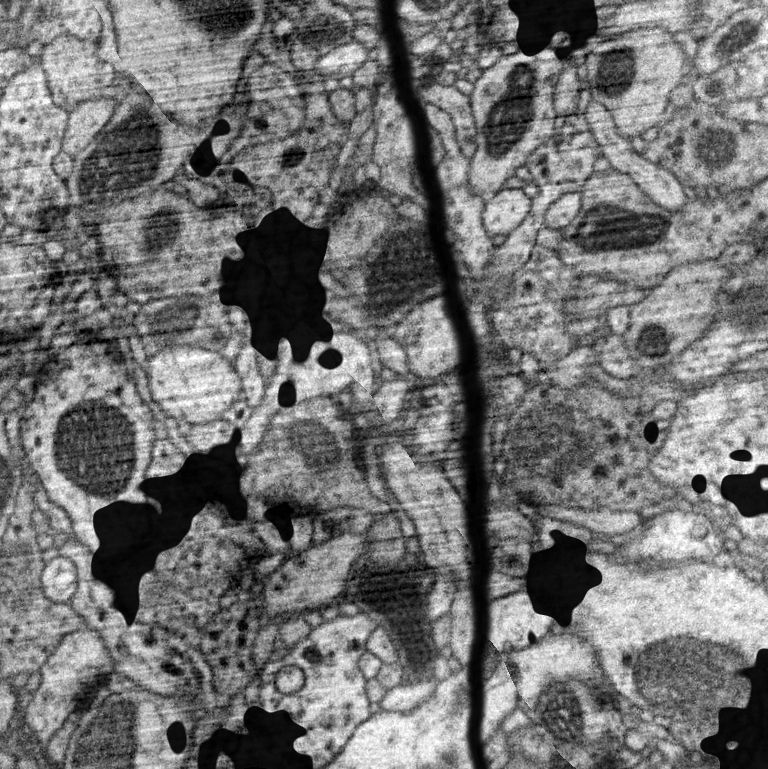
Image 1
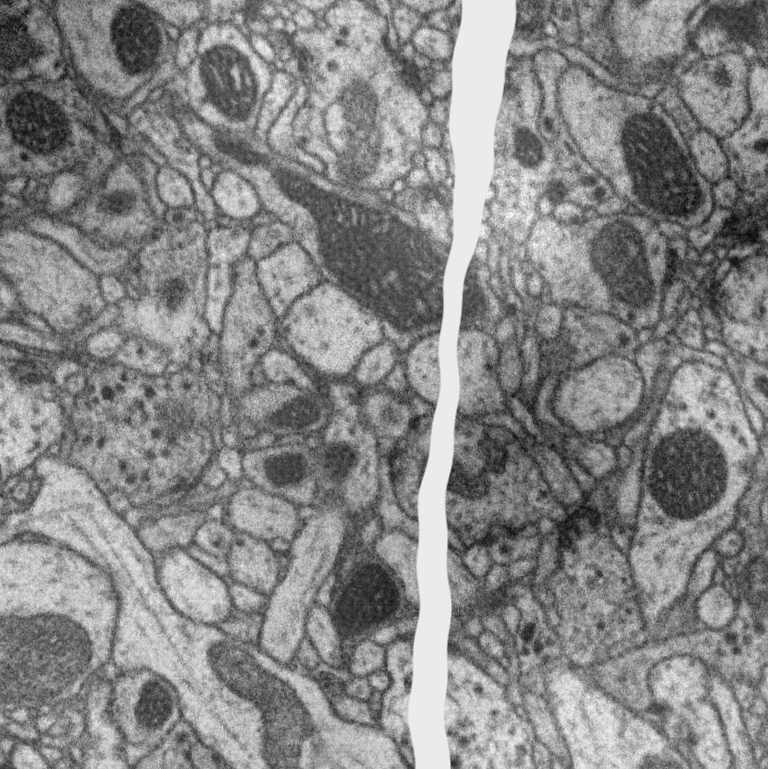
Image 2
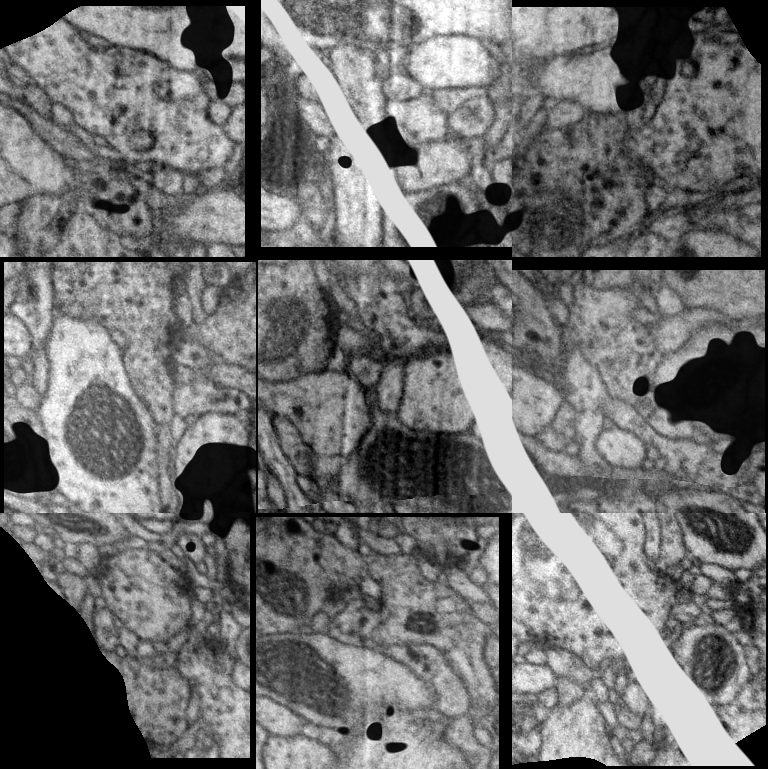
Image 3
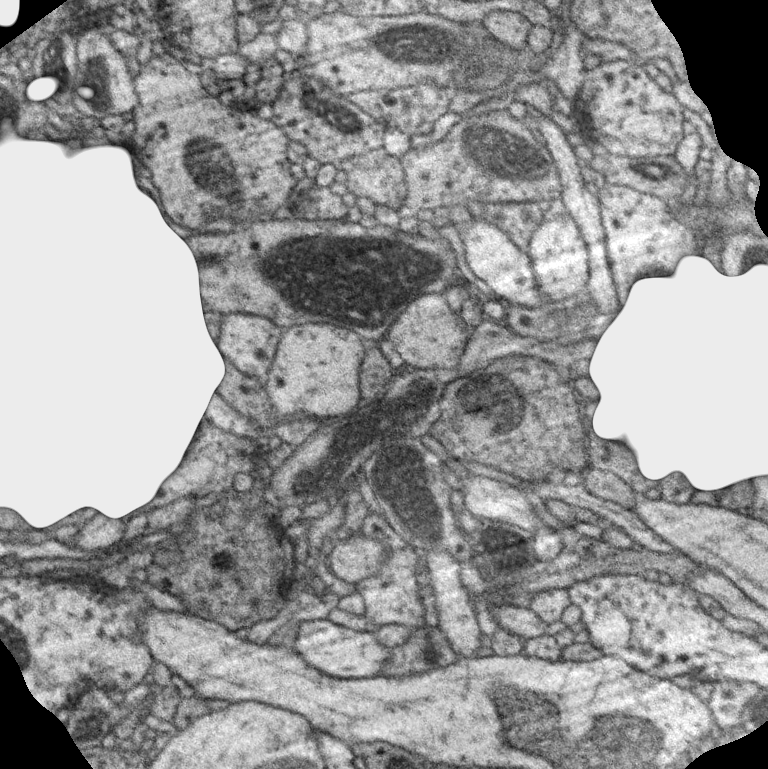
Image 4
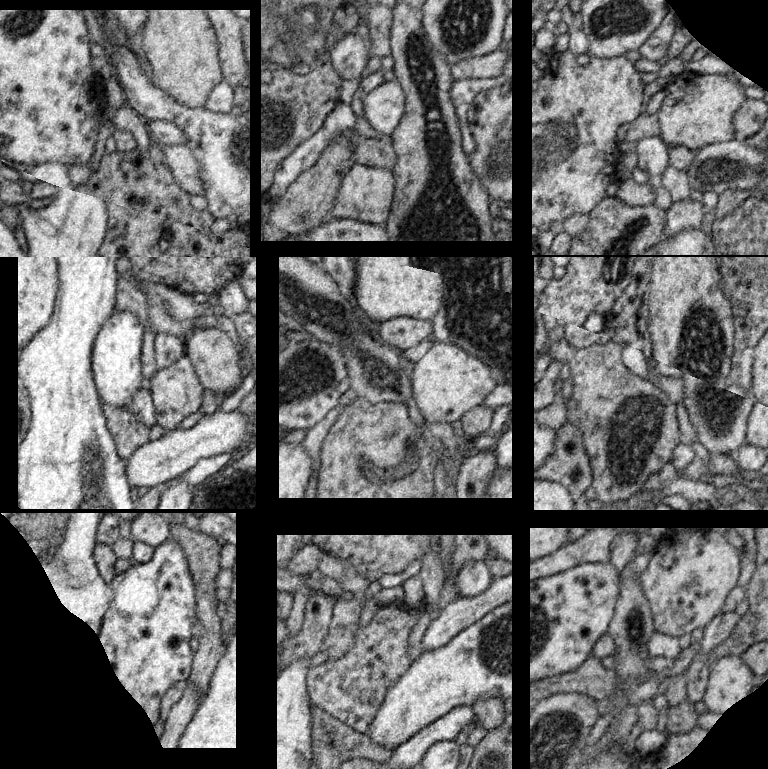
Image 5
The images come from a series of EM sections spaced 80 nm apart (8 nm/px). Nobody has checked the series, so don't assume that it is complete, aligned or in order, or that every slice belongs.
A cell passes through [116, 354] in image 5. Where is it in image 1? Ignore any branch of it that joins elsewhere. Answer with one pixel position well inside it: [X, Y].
[513, 623]

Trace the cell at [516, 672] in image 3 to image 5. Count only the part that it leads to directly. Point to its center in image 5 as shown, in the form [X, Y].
[652, 154]

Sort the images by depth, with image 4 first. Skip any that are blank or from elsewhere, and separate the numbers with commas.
4, 5, 2, 3, 1

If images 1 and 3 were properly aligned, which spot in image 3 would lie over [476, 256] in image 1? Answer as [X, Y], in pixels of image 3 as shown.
[579, 421]

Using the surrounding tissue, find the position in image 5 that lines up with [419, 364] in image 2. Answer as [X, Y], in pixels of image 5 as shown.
[436, 361]

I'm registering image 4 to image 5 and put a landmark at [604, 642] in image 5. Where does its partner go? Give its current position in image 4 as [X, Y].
[681, 203]

